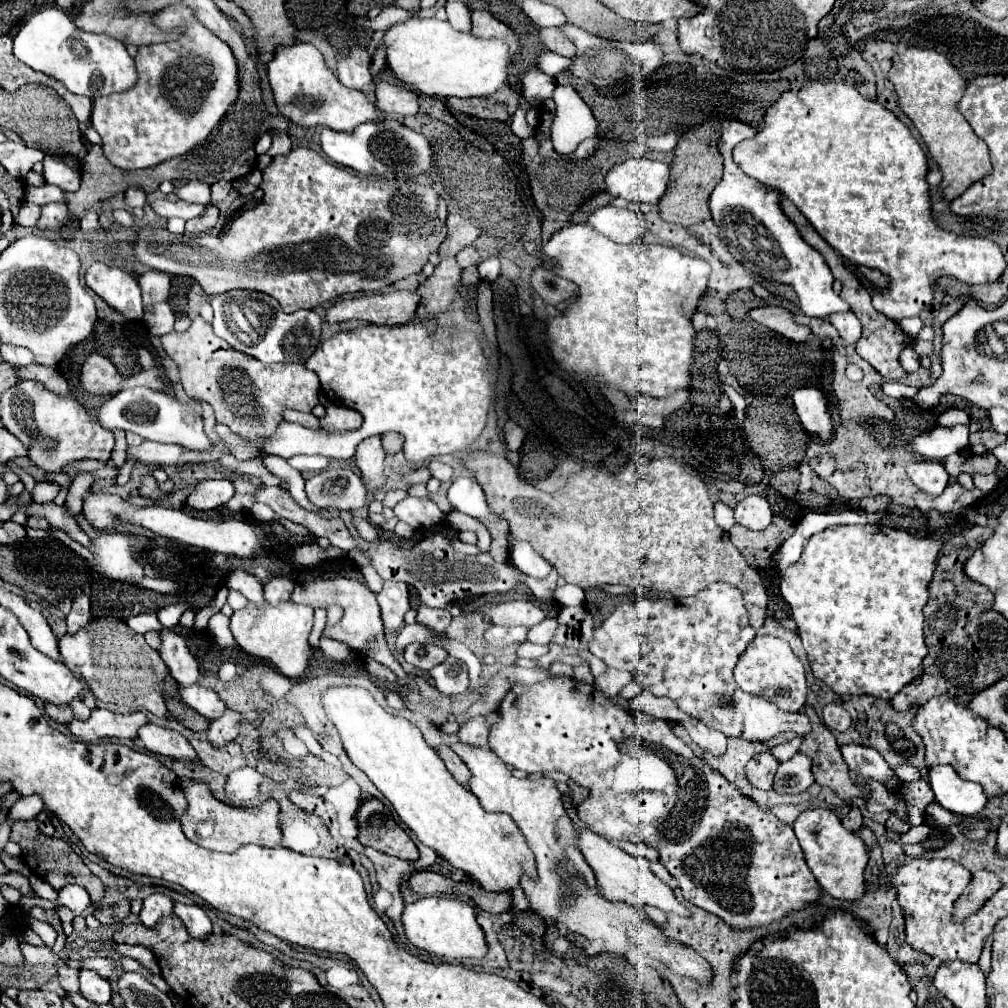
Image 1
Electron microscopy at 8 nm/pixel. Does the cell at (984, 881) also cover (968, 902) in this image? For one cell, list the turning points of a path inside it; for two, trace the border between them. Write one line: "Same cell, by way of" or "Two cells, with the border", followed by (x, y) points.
Same cell, by way of (969, 904)

